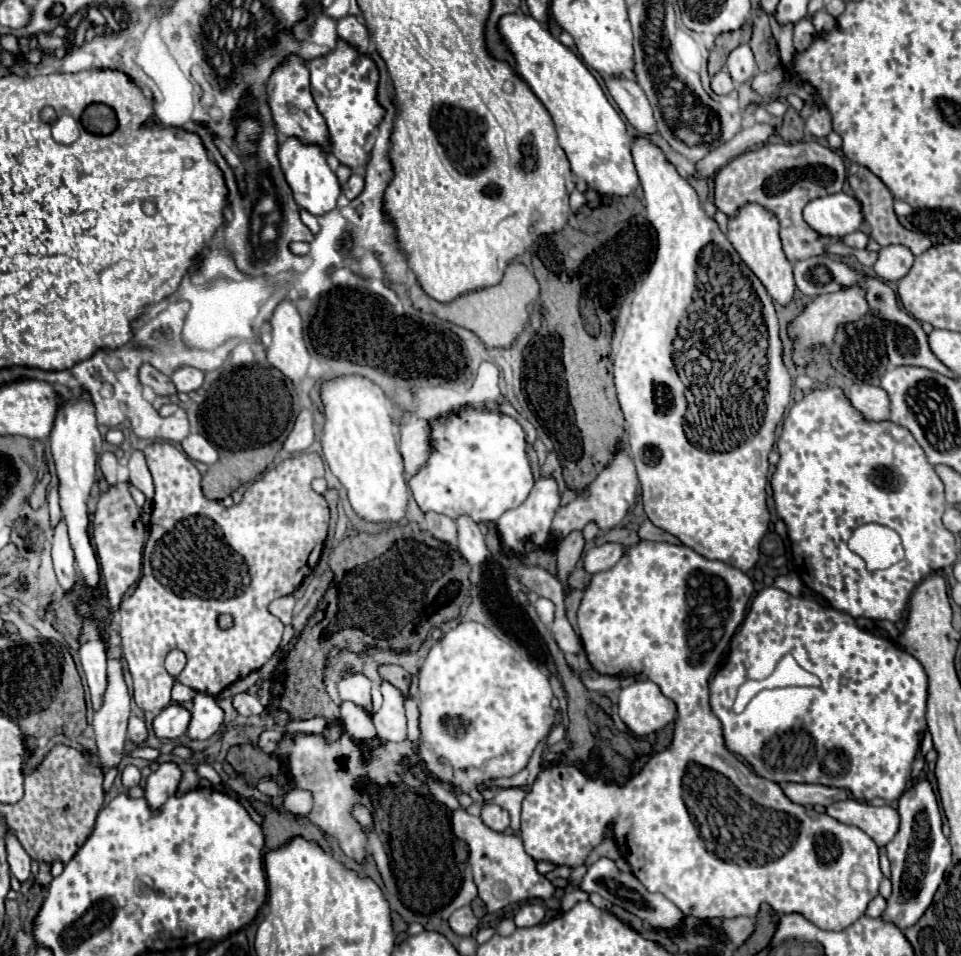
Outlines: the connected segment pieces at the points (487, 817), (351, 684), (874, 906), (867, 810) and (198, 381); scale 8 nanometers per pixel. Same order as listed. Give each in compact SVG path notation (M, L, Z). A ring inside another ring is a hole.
M488 804L482 808L482 814L480 814L482 822L494 830L494 832L506 832L508 830L508 824L510 824L510 816L504 808L496 806L496 804Z
M354 674L354 676L342 678L342 682L338 684L338 690L340 690L340 698L344 702L352 702L358 708L362 708L368 718L374 716L372 698L370 698L370 680L364 674Z
M878 894L878 896L874 896L872 900L870 900L870 904L868 904L868 908L866 908L866 916L870 916L870 918L880 918L882 916L882 912L884 912L884 904L886 904L886 900Z
M850 798L828 806L826 812L844 824L864 830L878 844L878 848L886 846L900 828L898 810L892 806L872 806Z
M180 368L172 374L172 382L178 388L178 392L194 392L202 386L204 382L204 372L198 368Z

